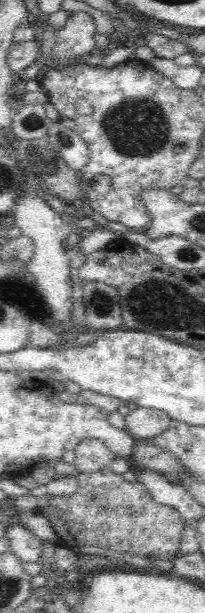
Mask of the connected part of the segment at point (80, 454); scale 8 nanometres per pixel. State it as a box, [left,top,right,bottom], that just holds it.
[73,439,117,473]

